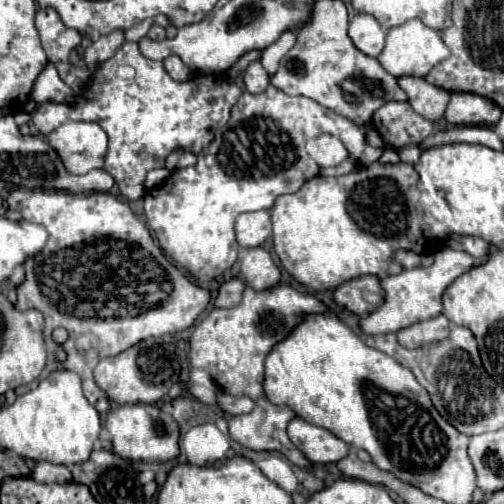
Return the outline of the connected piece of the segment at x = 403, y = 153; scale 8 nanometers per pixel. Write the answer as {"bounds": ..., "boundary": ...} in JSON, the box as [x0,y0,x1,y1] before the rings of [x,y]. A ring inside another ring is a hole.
{"bounds":[398,145,422,165],"boundary":[[[410,145],[410,147],[404,147],[404,149],[398,151],[400,161],[402,163],[410,163],[410,165],[414,165],[420,159],[420,153],[422,153],[422,149],[418,145]]]}

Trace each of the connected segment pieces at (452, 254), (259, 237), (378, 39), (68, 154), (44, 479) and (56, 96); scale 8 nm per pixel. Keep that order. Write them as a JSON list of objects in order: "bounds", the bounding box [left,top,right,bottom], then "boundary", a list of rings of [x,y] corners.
[{"bounds":[360,249,488,335],"boundary":[[[442,249],[436,253],[434,263],[430,267],[414,267],[414,269],[404,269],[398,275],[390,275],[382,279],[382,289],[384,289],[384,303],[370,313],[366,319],[360,321],[360,327],[366,335],[380,335],[380,333],[396,333],[412,323],[426,321],[432,317],[438,317],[442,313],[442,293],[446,287],[472,267],[484,265],[488,261],[488,255],[484,257],[472,257],[466,251],[454,251],[454,249]]]},{"bounds":[236,211,272,247],"boundary":[[[268,211],[242,213],[236,219],[236,241],[240,247],[260,247],[272,233]]]},{"bounds":[348,13,386,57],"boundary":[[[366,13],[354,15],[354,19],[350,21],[348,35],[352,43],[370,57],[378,57],[386,43],[386,31],[372,15],[366,15]]]},{"bounds":[46,121,108,175],"boundary":[[[66,121],[46,139],[72,175],[84,175],[104,165],[108,137],[98,123]]]},{"bounds":[30,461,72,483],"boundary":[[[38,461],[32,467],[30,477],[38,483],[68,483],[68,481],[72,481],[72,475],[64,465],[54,465],[54,463],[46,463],[46,461]]]},{"bounds":[32,63,74,103],"boundary":[[[52,63],[44,67],[44,71],[38,75],[34,87],[32,87],[32,99],[36,103],[52,101],[52,103],[72,103],[74,91],[58,77],[58,71]]]}]

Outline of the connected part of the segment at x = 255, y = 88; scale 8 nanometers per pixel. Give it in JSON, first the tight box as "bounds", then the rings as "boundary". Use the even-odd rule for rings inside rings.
{"bounds":[244,61,270,93],"boundary":[[[252,61],[248,65],[248,69],[244,71],[244,85],[246,85],[246,91],[248,93],[262,93],[266,91],[270,83],[270,77],[268,73],[264,71],[264,67],[260,65],[260,61]]]}

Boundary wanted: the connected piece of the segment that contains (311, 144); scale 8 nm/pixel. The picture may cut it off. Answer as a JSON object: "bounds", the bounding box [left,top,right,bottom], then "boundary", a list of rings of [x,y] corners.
{"bounds":[306,135,350,167],"boundary":[[[320,135],[320,137],[312,139],[312,141],[308,141],[306,149],[308,149],[310,157],[320,167],[336,167],[344,159],[350,157],[350,153],[344,147],[344,143],[338,137],[334,137],[334,135]]]}

